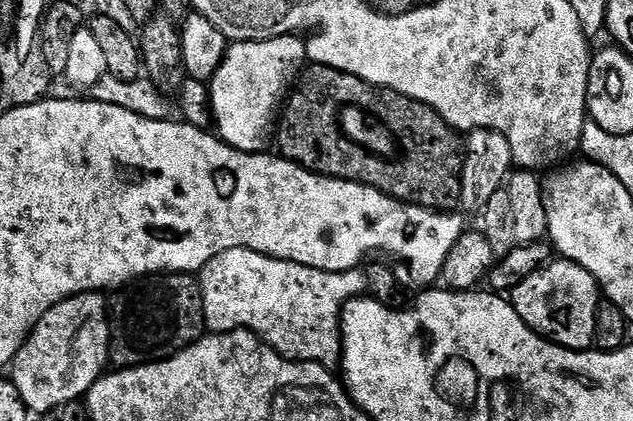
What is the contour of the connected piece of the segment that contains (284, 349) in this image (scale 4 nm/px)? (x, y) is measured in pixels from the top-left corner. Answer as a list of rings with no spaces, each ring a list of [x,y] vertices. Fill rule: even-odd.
[[[247,248],[228,250],[224,254],[220,254],[216,258],[209,260],[206,267],[200,273],[200,299],[202,301],[205,327],[214,334],[227,330],[245,330],[252,332],[258,339],[266,341],[275,352],[278,352],[279,355],[286,357],[288,360],[295,360],[297,362],[330,362],[330,359],[333,356],[335,359],[340,352],[340,313],[342,307],[349,300],[361,297],[367,291],[367,277],[365,275],[361,276],[360,273],[361,271],[358,270],[352,272],[325,272],[324,270],[316,270],[303,264],[297,264],[291,260],[277,260],[271,256],[253,252]]]

